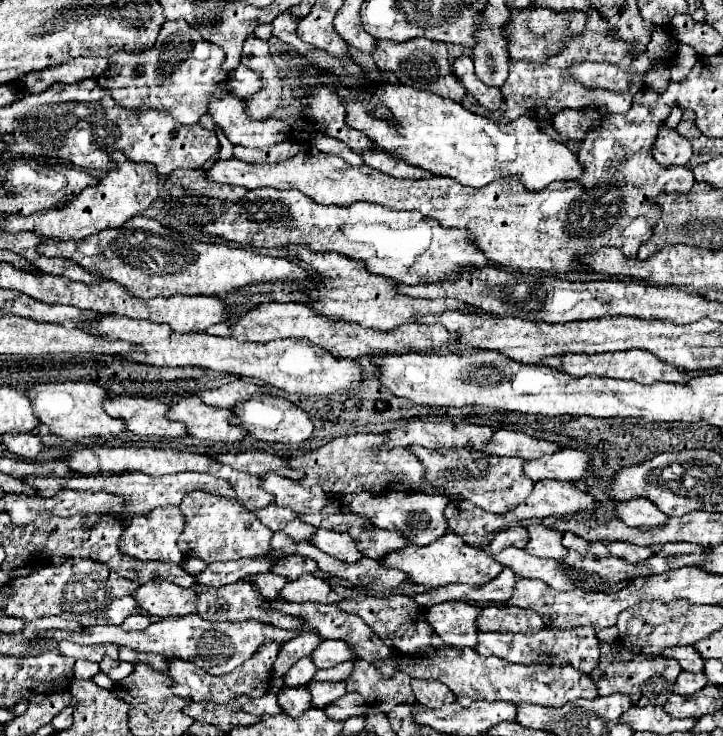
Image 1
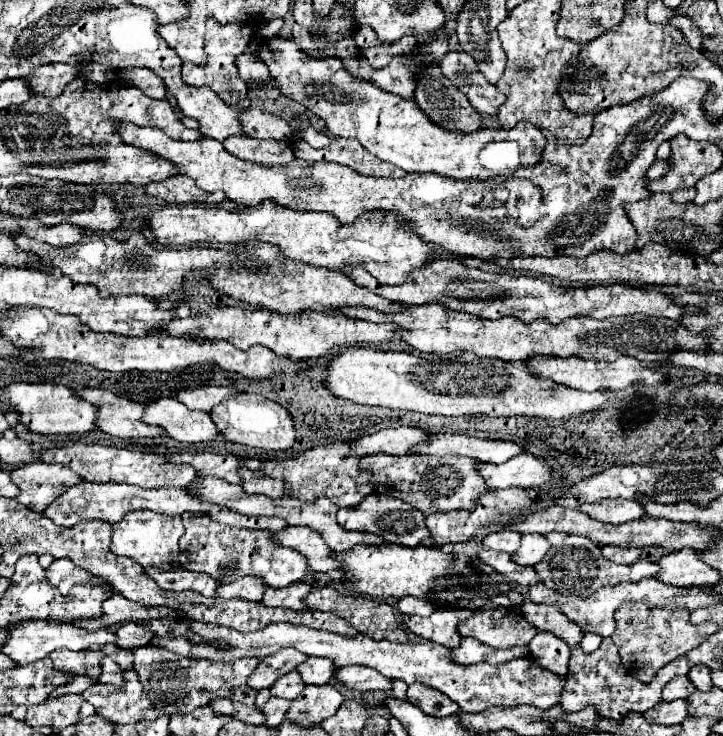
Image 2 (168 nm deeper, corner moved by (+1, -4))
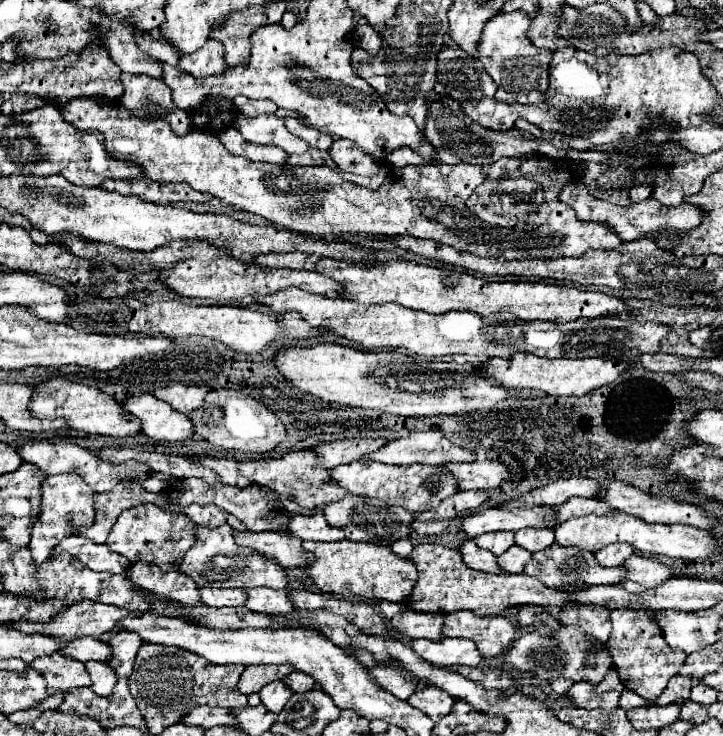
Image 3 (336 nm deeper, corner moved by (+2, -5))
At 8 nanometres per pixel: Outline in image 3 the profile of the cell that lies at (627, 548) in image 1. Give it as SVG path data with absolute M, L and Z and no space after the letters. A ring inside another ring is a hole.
M610 544L602 550L598 550L594 556L598 558L600 566L608 568L608 566L620 566L630 554L634 554L634 548L628 544Z

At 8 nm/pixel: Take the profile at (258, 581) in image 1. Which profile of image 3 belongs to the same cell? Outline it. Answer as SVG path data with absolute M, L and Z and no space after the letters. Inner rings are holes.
M200 588L200 598L206 606L224 608L224 606L244 606L244 590L222 590L222 588Z

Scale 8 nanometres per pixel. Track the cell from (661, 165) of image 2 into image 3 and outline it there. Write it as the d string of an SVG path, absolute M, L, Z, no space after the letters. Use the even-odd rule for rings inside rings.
M636 184L628 190L628 196L630 196L632 202L642 202L650 196L650 192L652 192L652 188L648 184Z

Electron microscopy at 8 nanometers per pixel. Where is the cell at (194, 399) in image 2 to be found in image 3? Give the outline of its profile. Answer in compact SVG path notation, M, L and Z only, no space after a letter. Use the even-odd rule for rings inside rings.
M174 383L172 386L156 388L156 390L152 390L152 394L158 400L164 400L170 406L174 406L174 410L178 410L182 414L192 414L202 404L208 390L210 388L206 388L206 386Z

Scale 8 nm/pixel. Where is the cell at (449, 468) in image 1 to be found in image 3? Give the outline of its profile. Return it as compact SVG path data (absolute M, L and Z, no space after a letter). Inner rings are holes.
M358 460L358 462L336 466L330 472L330 480L334 480L338 486L342 486L352 494L380 498L392 506L402 506L408 512L422 512L436 508L438 502L458 492L454 476L448 474L442 466L422 466L422 464L390 466L372 460Z

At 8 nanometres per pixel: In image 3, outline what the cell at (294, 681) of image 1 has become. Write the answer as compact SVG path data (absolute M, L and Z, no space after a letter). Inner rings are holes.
M276 680L276 682L266 684L258 694L260 694L262 704L264 704L270 712L274 712L274 714L282 712L284 704L286 704L286 702L288 702L288 698L292 696L292 692L284 686L284 682L282 682L282 680Z

